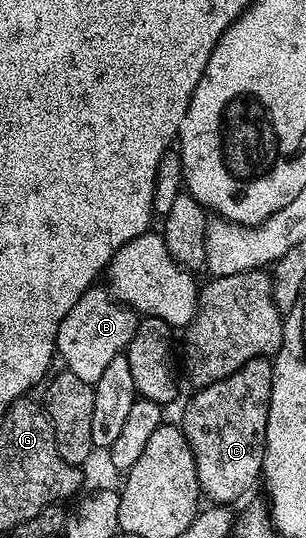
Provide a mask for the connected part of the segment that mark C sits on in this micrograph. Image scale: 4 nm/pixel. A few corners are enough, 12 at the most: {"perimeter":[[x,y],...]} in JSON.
{"perimeter":[[273,365],[200,388],[179,426],[201,494],[233,505],[265,465]]}

